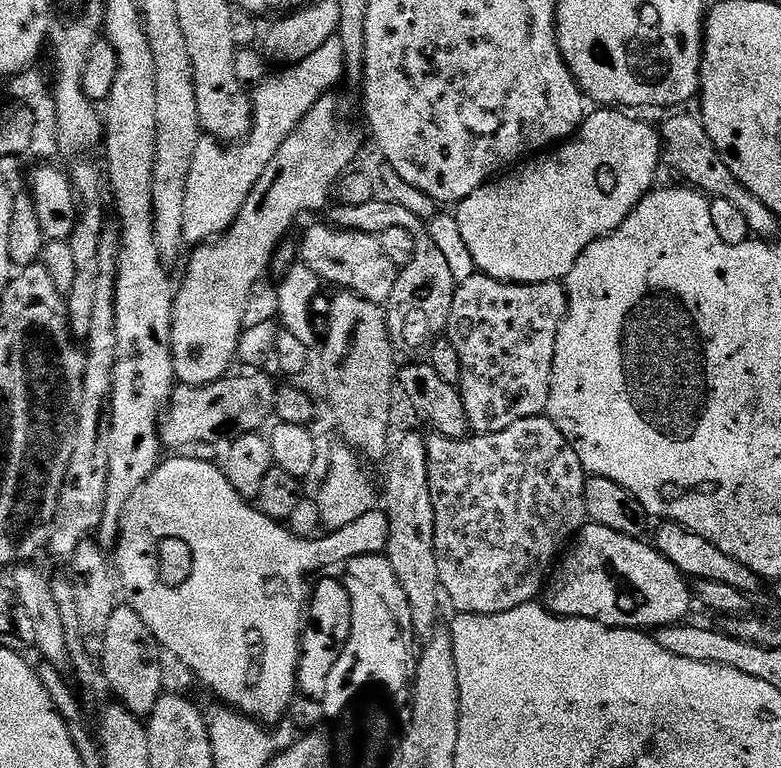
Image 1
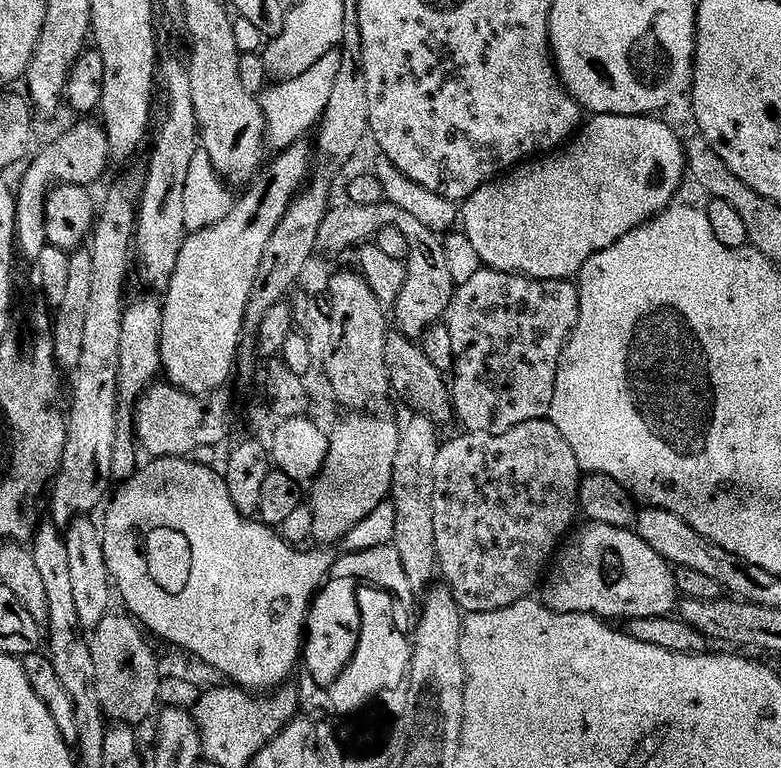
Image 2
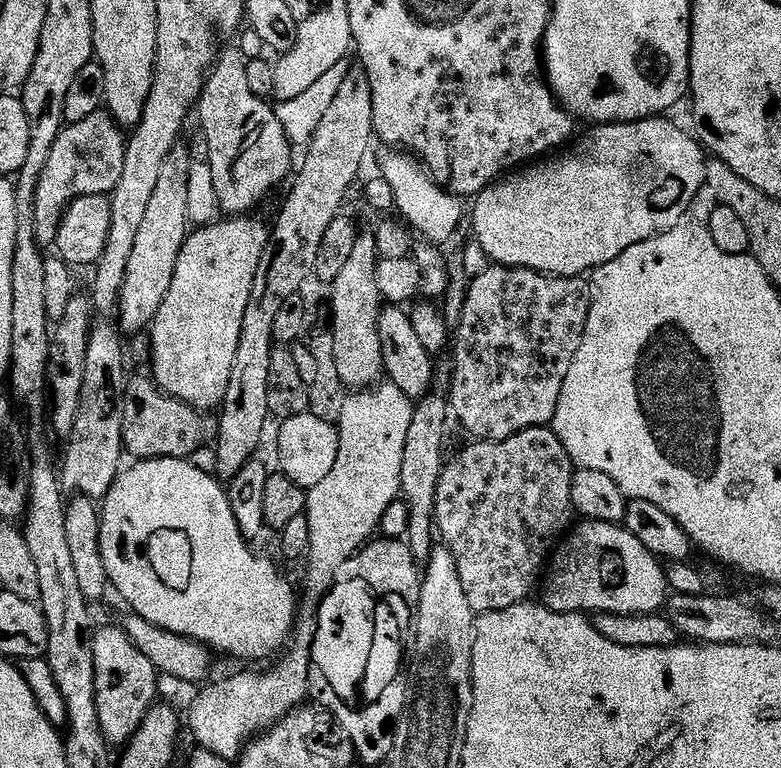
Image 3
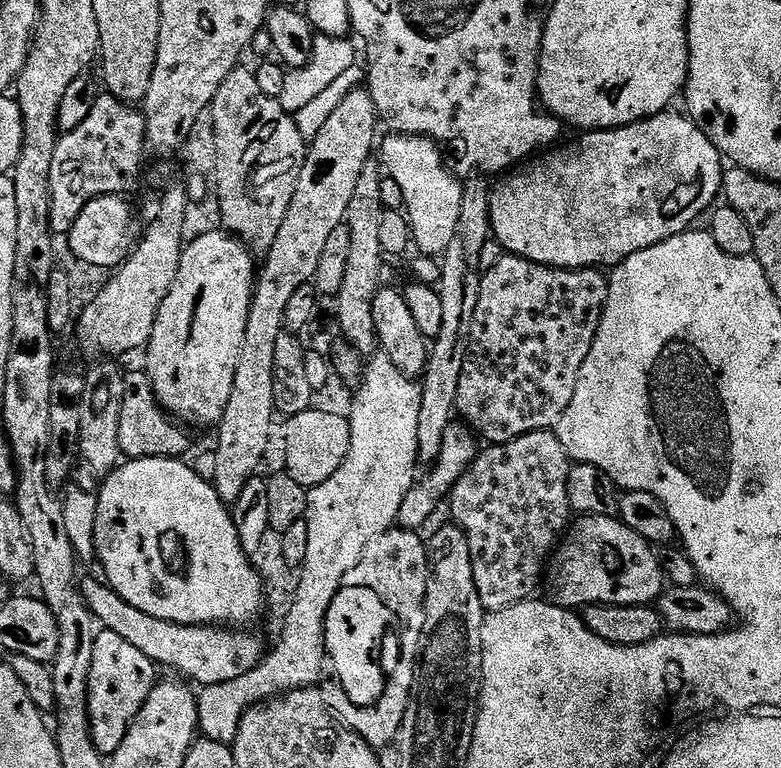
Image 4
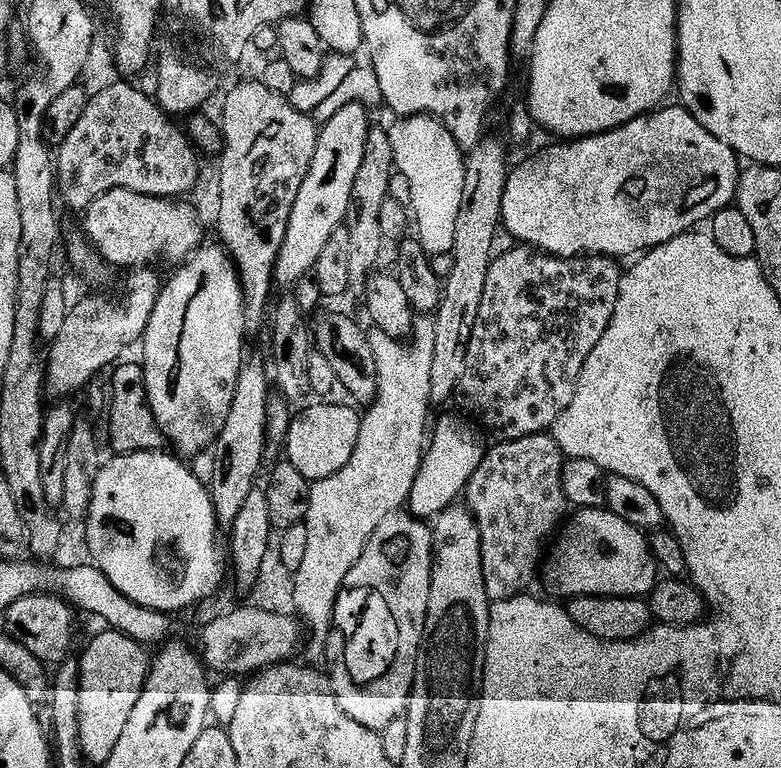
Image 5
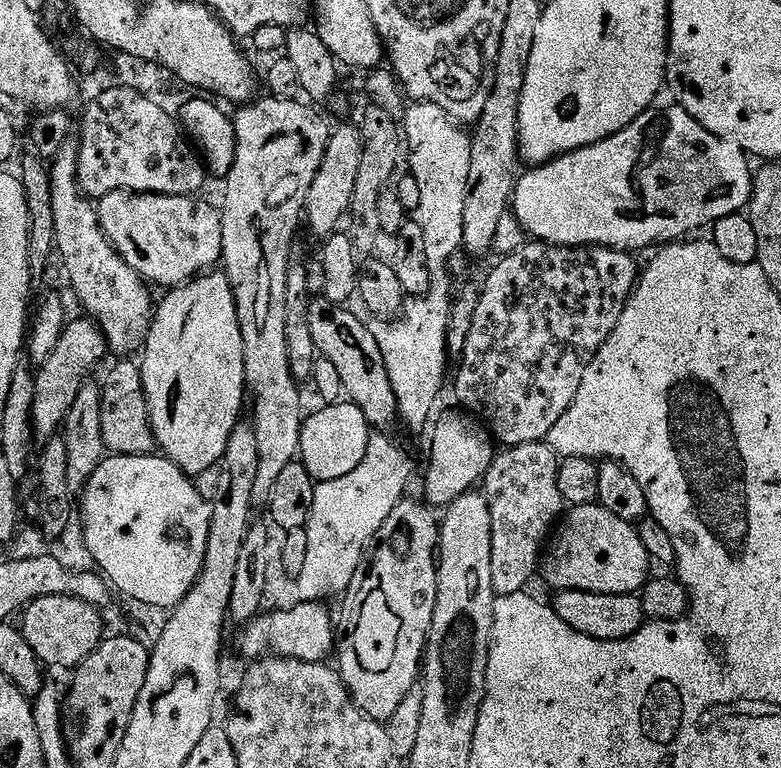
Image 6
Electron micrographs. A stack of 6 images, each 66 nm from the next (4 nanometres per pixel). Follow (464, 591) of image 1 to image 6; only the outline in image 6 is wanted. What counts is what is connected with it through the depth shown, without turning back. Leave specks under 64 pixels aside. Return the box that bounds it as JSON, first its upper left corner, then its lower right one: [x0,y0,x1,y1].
[482,442,566,596]

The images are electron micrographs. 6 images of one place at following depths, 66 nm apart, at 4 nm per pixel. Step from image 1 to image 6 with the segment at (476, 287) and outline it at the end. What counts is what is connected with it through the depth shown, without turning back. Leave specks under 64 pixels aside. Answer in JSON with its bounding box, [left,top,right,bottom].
[456,242,638,447]

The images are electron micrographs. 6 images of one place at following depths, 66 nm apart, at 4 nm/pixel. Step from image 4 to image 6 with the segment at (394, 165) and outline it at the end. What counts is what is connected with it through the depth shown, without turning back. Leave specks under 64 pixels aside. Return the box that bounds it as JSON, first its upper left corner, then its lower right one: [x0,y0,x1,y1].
[402,102,471,246]

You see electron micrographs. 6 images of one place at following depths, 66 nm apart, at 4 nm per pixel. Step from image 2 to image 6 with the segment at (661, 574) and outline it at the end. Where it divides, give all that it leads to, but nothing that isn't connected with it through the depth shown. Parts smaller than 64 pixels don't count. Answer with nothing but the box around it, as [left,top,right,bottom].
[538,502,650,596]

